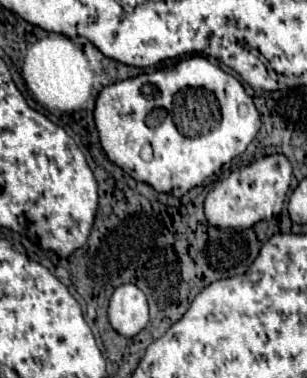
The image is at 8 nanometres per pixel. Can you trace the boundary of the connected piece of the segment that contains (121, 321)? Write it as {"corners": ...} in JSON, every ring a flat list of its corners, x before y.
{"corners":[[133,284,119,286,109,300,109,322,125,338,139,334,149,322,145,294]]}

